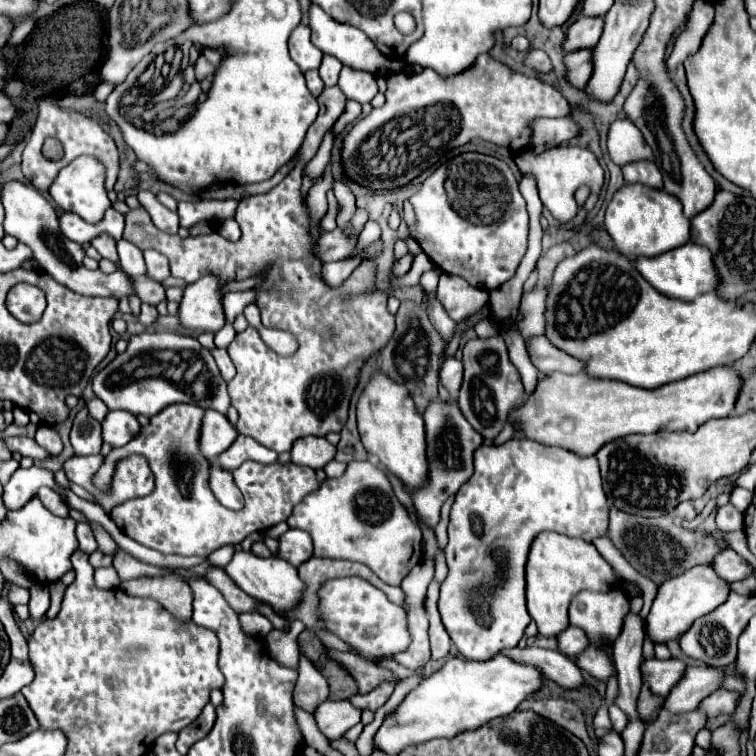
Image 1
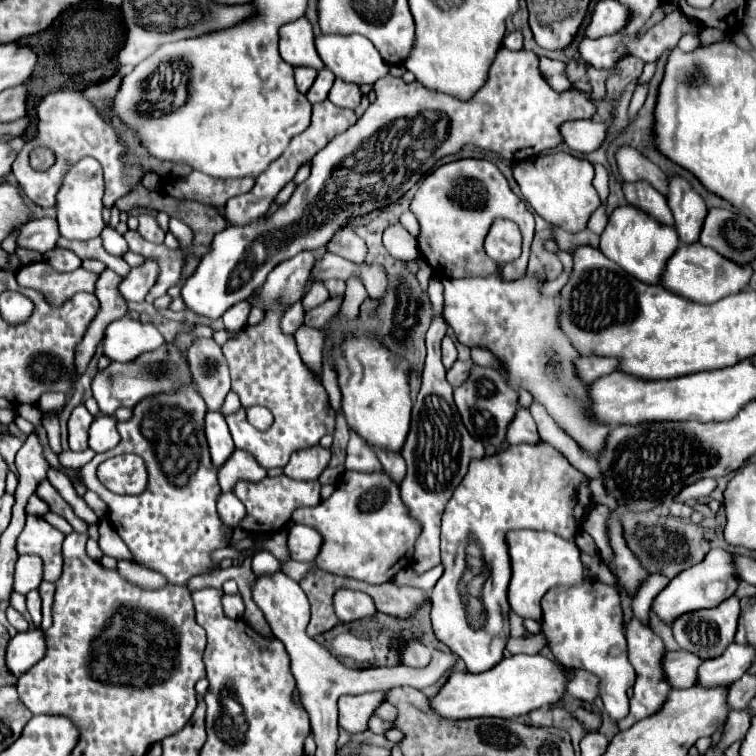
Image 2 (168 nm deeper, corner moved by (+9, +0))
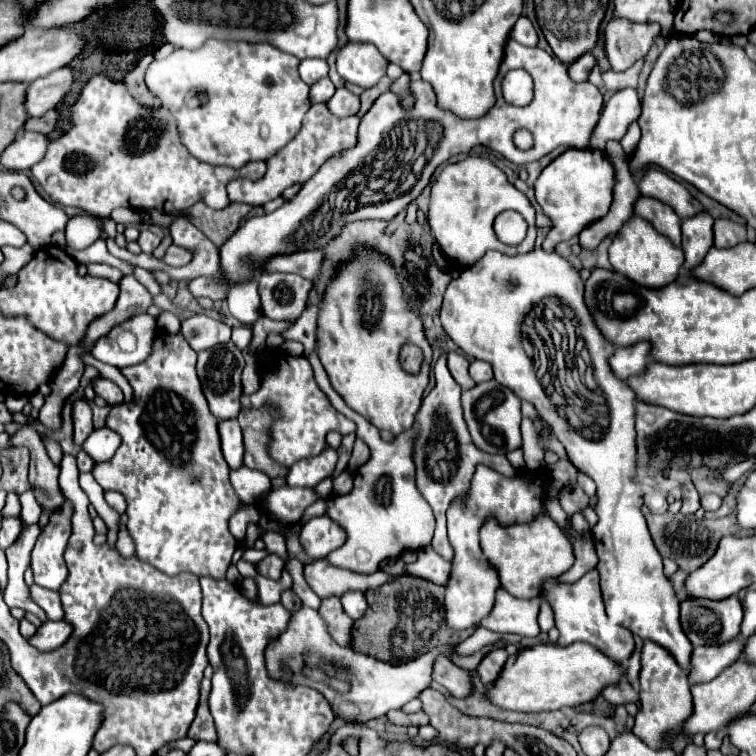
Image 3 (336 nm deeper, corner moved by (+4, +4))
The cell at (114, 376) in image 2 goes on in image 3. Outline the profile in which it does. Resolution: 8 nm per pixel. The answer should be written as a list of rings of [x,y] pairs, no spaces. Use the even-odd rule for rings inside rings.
[[[98,378],[94,382],[94,392],[98,396],[102,396],[108,404],[120,404],[122,402],[122,390],[112,382],[112,380],[106,380],[106,378]]]

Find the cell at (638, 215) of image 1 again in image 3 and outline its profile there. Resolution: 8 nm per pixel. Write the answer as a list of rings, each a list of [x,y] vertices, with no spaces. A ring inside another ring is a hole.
[[[636,214],[616,232],[608,252],[610,252],[610,264],[616,272],[620,270],[624,276],[634,280],[636,284],[638,282],[644,284],[646,288],[662,288],[664,284],[670,284],[672,280],[676,280],[678,270],[684,264],[682,248],[674,246],[668,238],[660,236],[660,232],[648,220]]]

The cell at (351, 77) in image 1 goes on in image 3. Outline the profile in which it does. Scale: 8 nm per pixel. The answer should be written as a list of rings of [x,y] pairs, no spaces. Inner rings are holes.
[[[338,88],[336,94],[328,100],[328,108],[330,112],[334,112],[334,116],[352,116],[360,110],[360,96],[352,94],[348,88]]]

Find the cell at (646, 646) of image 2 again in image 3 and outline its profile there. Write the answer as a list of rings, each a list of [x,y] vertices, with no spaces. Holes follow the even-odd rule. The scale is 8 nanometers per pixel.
[[[646,640],[642,646],[640,708],[632,732],[636,732],[636,736],[640,736],[642,740],[648,740],[648,744],[656,744],[656,740],[660,740],[660,732],[676,728],[680,720],[688,718],[690,710],[692,710],[692,696],[690,696],[690,682],[686,670],[680,668],[680,664],[676,664],[676,660],[666,648],[654,644],[652,640]]]

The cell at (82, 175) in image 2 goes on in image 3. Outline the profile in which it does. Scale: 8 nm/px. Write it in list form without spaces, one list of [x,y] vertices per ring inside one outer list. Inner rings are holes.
[[[82,212],[68,220],[66,224],[66,244],[74,250],[84,250],[92,242],[96,242],[102,234],[102,222],[100,218]]]

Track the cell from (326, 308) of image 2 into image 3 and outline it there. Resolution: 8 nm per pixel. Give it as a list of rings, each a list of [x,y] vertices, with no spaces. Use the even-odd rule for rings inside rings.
[[[314,304],[307,306],[302,313],[302,316],[298,318],[298,322],[282,332],[282,336],[286,340],[298,340],[306,348],[305,354],[310,354],[316,348],[317,342],[317,318],[318,318],[319,308],[314,306]]]

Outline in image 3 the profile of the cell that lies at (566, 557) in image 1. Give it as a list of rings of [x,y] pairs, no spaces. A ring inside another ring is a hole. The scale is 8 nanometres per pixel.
[[[540,516],[532,524],[522,526],[498,526],[494,520],[488,520],[480,530],[480,544],[490,564],[496,566],[502,588],[506,588],[514,598],[522,600],[538,598],[542,584],[548,578],[558,578],[570,570],[576,560],[570,538],[550,516]]]

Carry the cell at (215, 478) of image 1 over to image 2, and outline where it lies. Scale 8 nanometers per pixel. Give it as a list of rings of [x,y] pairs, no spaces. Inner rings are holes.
[[[227,492],[227,494],[221,494],[219,500],[217,500],[217,510],[219,510],[219,518],[223,520],[223,524],[227,524],[229,528],[237,528],[237,524],[243,520],[245,516],[245,506],[243,502]]]

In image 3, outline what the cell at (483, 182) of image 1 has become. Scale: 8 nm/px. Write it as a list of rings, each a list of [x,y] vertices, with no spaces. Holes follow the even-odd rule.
[[[466,158],[456,164],[444,166],[440,176],[432,184],[430,206],[428,206],[428,224],[436,242],[440,244],[446,258],[456,266],[474,266],[488,250],[498,250],[508,256],[528,254],[534,248],[536,210],[518,188],[514,188],[506,174],[488,158]],[[504,210],[520,212],[528,222],[528,236],[518,246],[506,246],[496,240],[492,230],[494,218]]]

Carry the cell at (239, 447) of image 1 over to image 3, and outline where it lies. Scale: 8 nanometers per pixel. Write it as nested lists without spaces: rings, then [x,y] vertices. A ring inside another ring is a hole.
[[[246,464],[230,470],[230,482],[238,498],[246,504],[256,504],[264,496],[264,492],[270,490],[270,478],[262,470],[248,468]]]

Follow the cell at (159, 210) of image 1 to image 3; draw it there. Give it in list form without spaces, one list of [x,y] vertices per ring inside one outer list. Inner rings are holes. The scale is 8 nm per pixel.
[[[142,228],[142,230],[140,230],[138,244],[140,244],[142,252],[152,254],[152,252],[158,248],[158,244],[160,244],[160,236],[158,236],[158,234],[154,234],[154,232],[152,232],[152,230],[148,230],[148,228]]]

